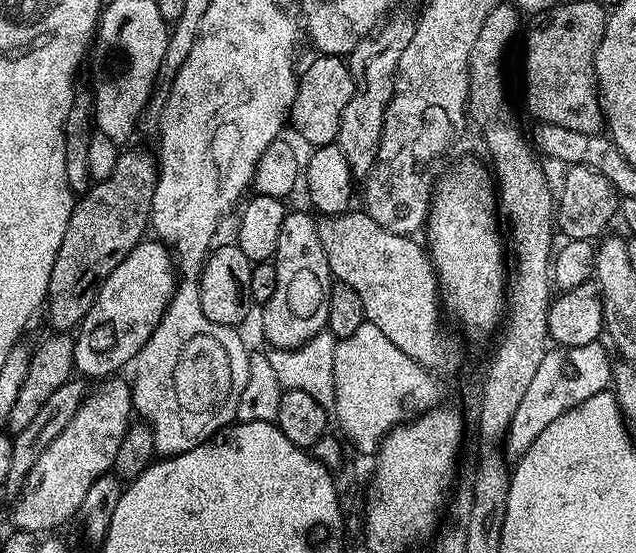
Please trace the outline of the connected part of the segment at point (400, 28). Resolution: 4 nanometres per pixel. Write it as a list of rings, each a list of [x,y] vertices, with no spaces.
[[[387,20],[373,35],[362,41],[348,55],[350,74],[354,80],[354,94],[340,115],[340,127],[336,144],[344,151],[348,167],[356,179],[364,179],[376,163],[376,151],[380,145],[380,135],[384,127],[384,115],[394,94],[394,79],[398,75],[400,55],[408,47],[408,39],[414,34],[414,21]]]

